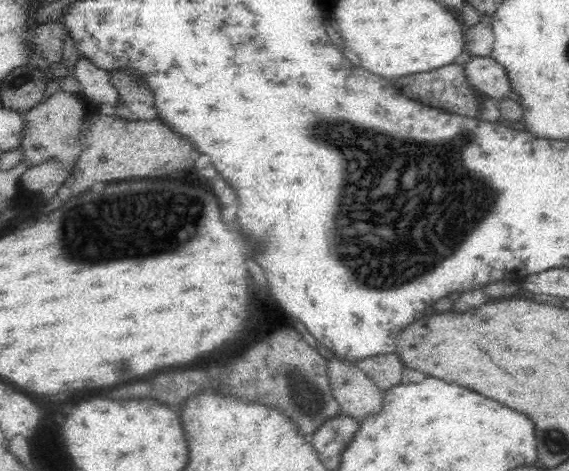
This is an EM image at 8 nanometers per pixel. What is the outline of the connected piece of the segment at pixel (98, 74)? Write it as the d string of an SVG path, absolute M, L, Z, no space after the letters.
M80 55L78 61L74 62L72 74L80 82L81 91L93 102L106 102L111 105L120 103L107 71L97 67L92 60Z

